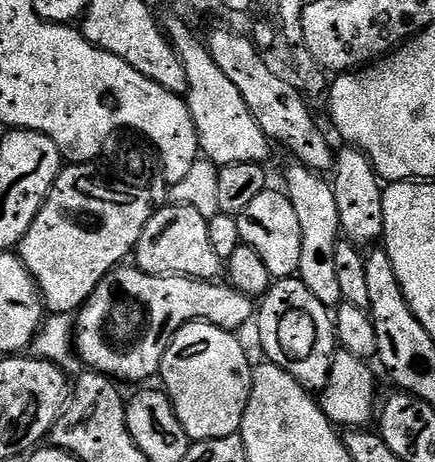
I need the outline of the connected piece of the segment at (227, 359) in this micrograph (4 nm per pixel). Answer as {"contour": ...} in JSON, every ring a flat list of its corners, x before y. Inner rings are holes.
{"contour":[[190,320,175,338,165,358,161,369,162,387,171,397,171,404,175,407,179,421,192,441,216,440,226,436,234,436,243,427,243,415,247,410,247,403,251,397,253,383,253,363,243,349,240,337,234,332,227,332,223,328,211,324,208,320]]}

